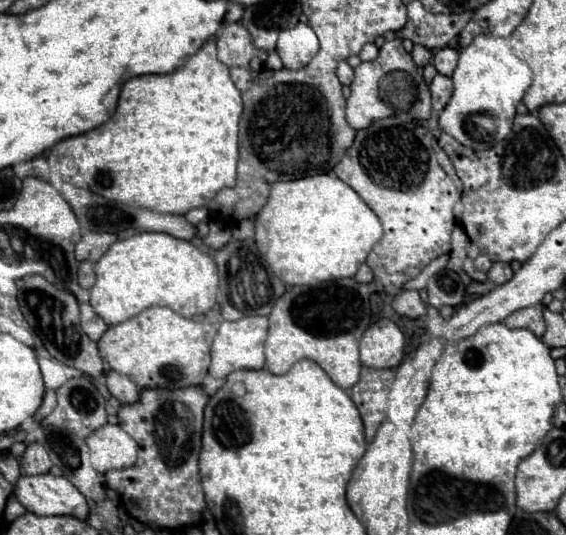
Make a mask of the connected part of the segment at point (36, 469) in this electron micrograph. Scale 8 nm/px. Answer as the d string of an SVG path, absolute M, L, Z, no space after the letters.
M32 443L26 447L24 455L20 457L20 467L26 471L26 473L46 473L50 469L50 459L48 459L48 453L44 451L44 447L40 443Z

